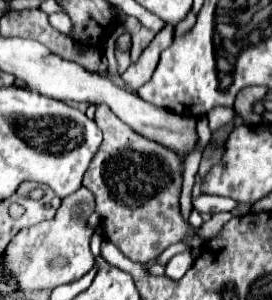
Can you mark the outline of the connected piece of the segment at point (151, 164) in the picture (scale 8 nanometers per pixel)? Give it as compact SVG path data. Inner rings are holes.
M96 106L96 124L104 132L104 142L94 156L86 176L84 186L96 194L96 212L102 216L104 226L104 238L114 242L130 260L138 264L150 264L154 262L170 244L180 242L186 234L194 232L202 240L210 240L218 234L218 230L232 218L232 214L218 216L218 226L202 226L200 230L194 230L188 222L184 222L180 214L180 190L182 190L182 160L176 152L164 148L162 144L148 140L140 134L136 134L130 126L126 126L110 108Z

